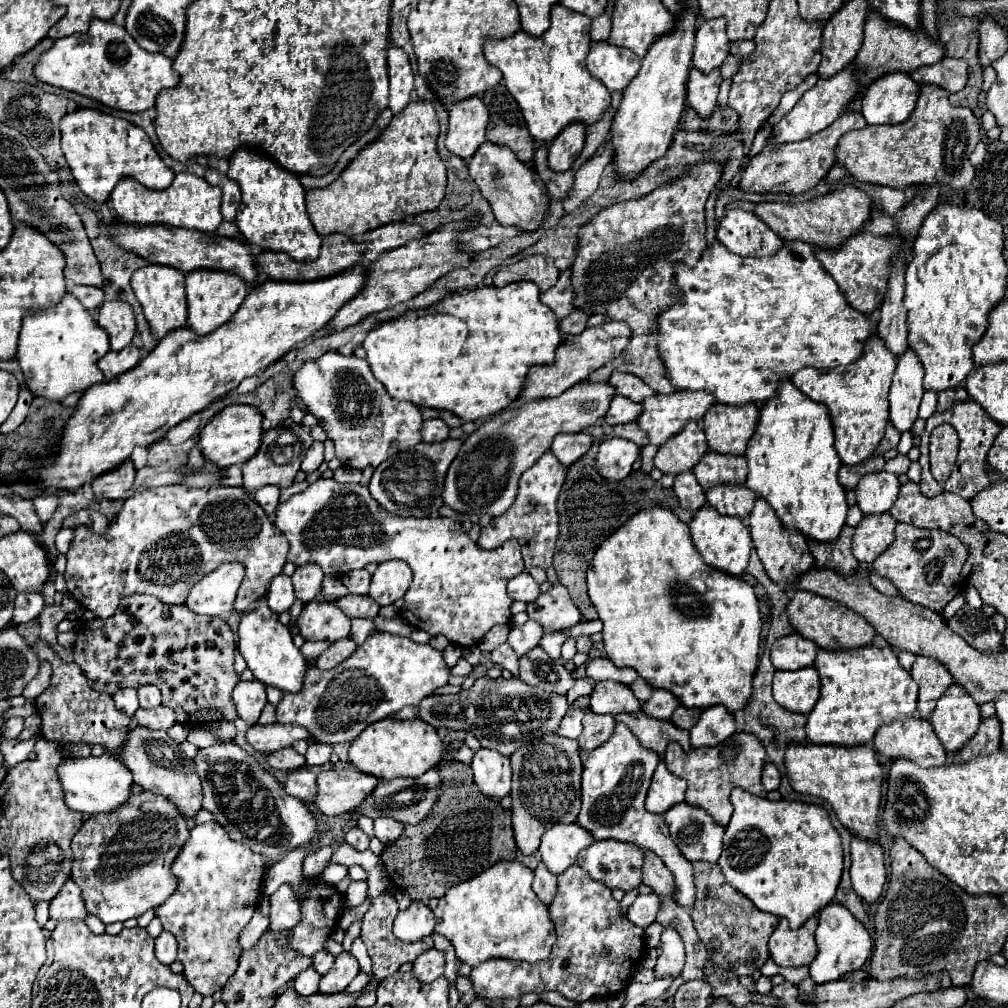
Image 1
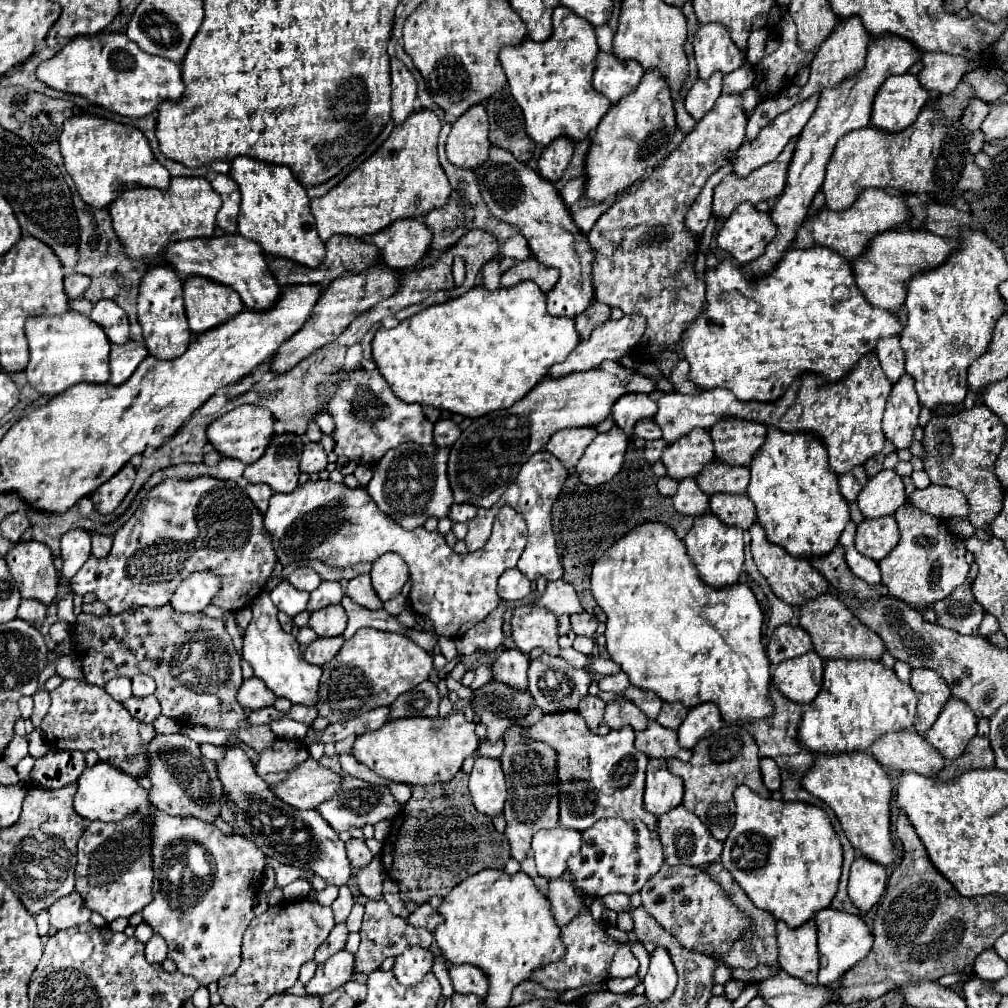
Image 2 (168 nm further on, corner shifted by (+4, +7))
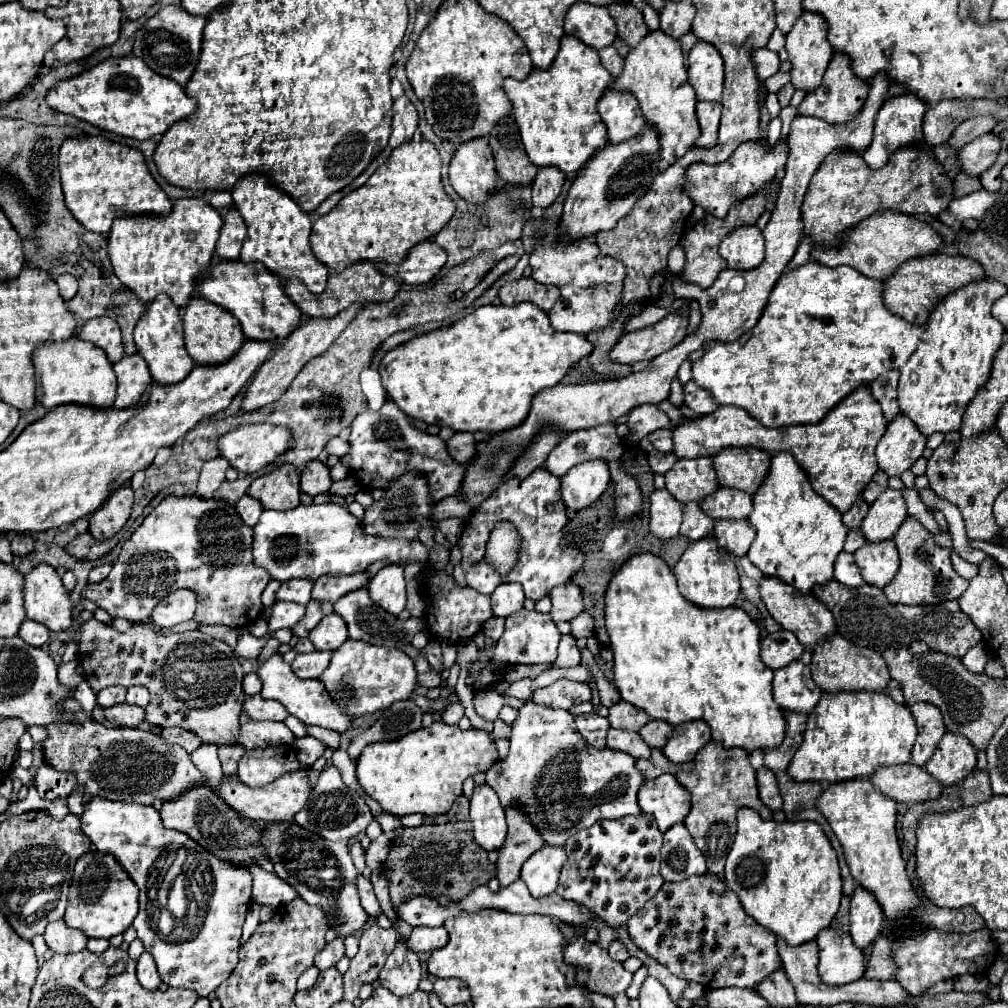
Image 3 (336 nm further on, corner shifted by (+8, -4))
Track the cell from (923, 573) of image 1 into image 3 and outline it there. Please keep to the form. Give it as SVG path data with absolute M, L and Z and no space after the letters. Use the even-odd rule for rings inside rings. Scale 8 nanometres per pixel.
M912 516L904 520L904 524L894 534L896 548L900 552L900 568L894 580L884 588L886 598L892 604L940 604L946 600L956 600L968 588L968 580L960 578L950 562L950 548L942 548L934 542L932 534Z

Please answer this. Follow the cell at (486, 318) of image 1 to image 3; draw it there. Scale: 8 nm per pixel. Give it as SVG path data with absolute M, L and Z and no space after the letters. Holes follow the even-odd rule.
M520 302L514 306L488 304L446 328L416 336L386 352L380 362L380 376L386 396L410 418L436 426L450 426L456 432L498 432L520 424L528 416L532 396L558 384L568 374L570 366L590 352L592 344L588 344L584 334L556 332L550 326L548 314L532 302Z

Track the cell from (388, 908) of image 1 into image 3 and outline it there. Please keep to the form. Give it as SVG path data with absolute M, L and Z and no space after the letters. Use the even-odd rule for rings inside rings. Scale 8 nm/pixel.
M376 924L368 926L360 934L360 950L352 958L350 968L344 974L344 1000L354 1000L358 990L366 982L374 982L384 968L384 960L396 948L398 932L396 928L380 928Z

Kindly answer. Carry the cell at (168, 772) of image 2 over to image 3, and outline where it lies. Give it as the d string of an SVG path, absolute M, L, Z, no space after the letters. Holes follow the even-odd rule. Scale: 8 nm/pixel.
M206 784L192 786L186 792L182 792L178 798L162 802L160 816L162 816L162 822L164 822L166 828L180 830L180 832L188 834L202 848L214 852L214 856L220 858L220 860L228 860L228 862L236 862L236 864L246 864L244 862L246 856L250 856L254 860L254 850L248 846L248 842L252 842L256 846L256 842L260 842L258 836L260 836L262 828L258 824L252 824L250 828L244 828L240 824L236 812L226 802L222 802L212 792L212 788L208 788ZM242 848L246 848L248 852L244 854Z

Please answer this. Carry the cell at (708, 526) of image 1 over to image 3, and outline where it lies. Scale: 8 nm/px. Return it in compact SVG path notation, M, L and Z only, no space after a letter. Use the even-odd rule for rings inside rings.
M714 536L700 538L696 542L690 542L686 552L680 556L678 564L674 566L674 574L678 578L678 588L696 606L702 608L726 608L732 606L740 594L740 580L738 570L732 560L732 556L718 546Z

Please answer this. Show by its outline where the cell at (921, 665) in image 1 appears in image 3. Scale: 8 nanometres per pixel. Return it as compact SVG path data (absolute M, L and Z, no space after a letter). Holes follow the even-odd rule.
M928 702L912 704L910 712L918 724L918 738L912 748L912 760L916 760L916 764L924 766L928 762L928 758L932 756L938 740L946 732L946 726L944 726L940 710Z

